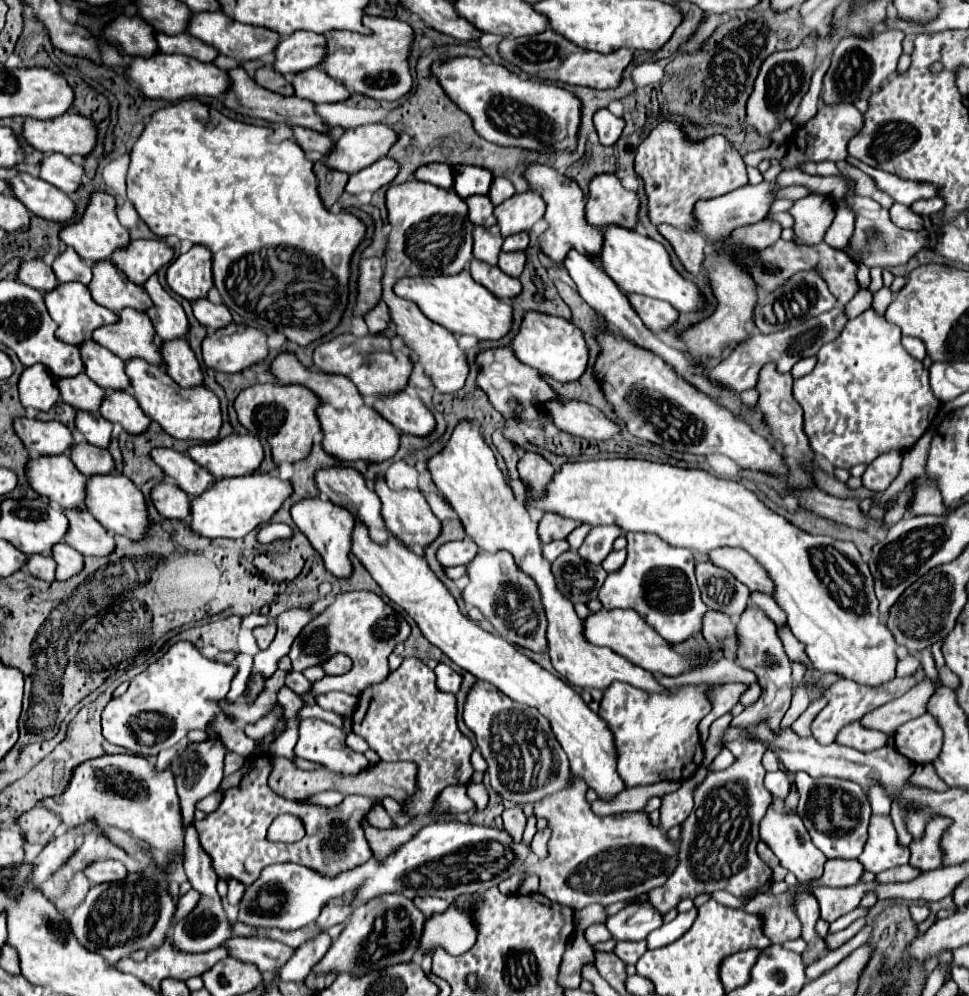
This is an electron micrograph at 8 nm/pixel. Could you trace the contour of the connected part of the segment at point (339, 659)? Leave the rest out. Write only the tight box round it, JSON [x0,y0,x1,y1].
[322,655,352,675]

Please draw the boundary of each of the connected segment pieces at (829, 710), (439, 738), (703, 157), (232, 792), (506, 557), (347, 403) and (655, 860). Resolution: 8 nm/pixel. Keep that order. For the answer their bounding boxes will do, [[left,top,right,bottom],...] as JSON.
[[812,669,922,745],[352,659,474,817],[636,121,748,227],[194,757,380,885],[462,551,546,653],[272,353,400,463],[498,775,678,909]]

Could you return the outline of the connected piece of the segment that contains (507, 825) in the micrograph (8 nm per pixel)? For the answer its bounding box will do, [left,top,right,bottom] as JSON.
[502,805,526,841]

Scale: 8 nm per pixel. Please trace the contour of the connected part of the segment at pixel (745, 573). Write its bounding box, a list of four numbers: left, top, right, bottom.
[710,547,774,595]

